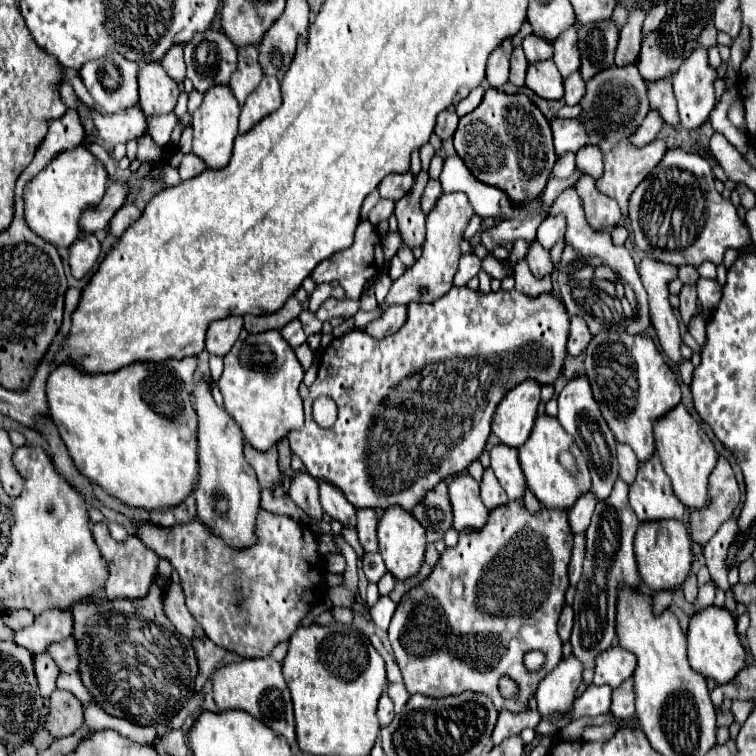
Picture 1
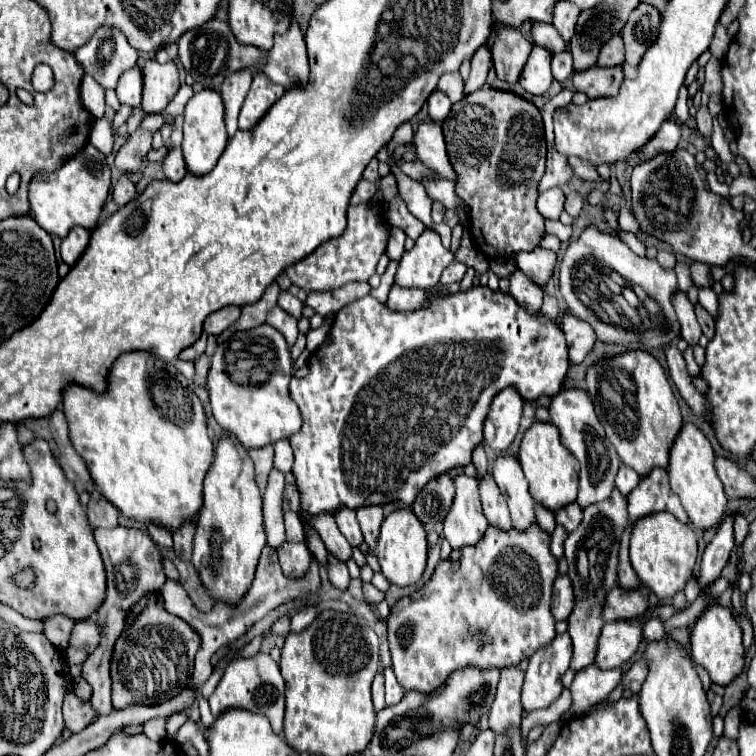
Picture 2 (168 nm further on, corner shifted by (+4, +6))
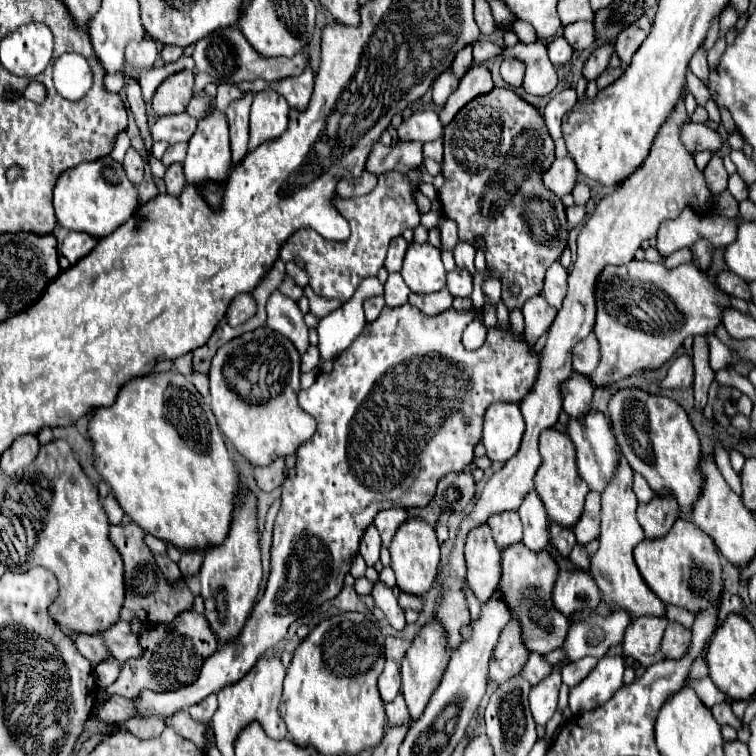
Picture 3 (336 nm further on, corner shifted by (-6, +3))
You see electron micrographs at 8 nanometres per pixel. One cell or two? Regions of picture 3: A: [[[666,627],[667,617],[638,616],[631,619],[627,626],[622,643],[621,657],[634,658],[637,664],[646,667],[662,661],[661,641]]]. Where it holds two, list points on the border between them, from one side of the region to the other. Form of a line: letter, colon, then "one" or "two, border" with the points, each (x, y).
A: one

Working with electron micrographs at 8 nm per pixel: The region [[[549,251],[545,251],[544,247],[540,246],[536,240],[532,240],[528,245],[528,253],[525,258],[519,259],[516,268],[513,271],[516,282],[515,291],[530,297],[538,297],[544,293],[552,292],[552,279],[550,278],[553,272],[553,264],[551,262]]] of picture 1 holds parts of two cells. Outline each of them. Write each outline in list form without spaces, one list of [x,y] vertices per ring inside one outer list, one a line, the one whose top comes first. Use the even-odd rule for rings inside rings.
[[[536,240],[530,242],[525,259],[529,265],[529,270],[532,271],[535,277],[541,278],[553,273],[554,266],[550,258],[549,251],[545,251],[544,247],[540,246],[540,243]]]
[[[525,258],[519,259],[516,268],[513,271],[516,282],[515,291],[530,297],[538,297],[544,293],[552,292],[551,275],[545,277],[535,277],[529,270],[529,265]]]

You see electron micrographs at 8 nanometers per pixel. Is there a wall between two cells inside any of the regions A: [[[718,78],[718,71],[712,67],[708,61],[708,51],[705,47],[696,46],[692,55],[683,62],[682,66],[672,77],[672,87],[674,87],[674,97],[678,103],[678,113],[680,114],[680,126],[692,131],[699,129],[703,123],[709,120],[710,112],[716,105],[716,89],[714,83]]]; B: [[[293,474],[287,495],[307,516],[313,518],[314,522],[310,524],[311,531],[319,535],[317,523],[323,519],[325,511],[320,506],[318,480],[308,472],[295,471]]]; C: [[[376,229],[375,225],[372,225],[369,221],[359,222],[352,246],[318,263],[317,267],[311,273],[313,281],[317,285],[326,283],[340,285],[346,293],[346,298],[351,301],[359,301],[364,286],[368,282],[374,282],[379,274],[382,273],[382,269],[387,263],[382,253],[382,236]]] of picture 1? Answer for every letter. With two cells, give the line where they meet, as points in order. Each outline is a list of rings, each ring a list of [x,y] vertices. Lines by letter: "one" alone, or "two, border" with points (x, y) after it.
A: one
B: one
C: one

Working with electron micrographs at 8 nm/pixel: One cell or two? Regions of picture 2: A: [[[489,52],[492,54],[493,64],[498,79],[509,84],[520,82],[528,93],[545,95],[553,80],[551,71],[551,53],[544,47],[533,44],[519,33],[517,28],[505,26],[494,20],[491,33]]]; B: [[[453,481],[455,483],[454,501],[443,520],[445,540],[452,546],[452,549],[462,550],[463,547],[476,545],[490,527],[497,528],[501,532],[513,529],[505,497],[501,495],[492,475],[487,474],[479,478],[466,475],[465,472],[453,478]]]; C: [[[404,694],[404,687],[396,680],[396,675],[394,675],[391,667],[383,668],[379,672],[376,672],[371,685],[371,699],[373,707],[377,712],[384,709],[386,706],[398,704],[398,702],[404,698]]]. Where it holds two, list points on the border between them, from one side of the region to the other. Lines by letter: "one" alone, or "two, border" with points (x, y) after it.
A: two, border (533, 44), (519, 74), (519, 80)
B: two, border (479, 478), (478, 498), (480, 508), (490, 526)
C: two, border (381, 670), (384, 678), (384, 701), (387, 705)

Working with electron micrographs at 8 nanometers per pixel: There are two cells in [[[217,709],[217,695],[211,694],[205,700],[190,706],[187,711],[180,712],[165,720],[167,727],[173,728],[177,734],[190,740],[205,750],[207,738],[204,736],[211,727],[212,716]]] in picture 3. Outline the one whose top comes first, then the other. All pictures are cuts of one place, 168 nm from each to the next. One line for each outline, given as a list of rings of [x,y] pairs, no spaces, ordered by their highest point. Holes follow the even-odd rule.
[[[211,694],[207,696],[205,700],[199,702],[199,704],[194,704],[190,706],[187,711],[190,713],[191,717],[199,723],[212,721],[212,716],[214,716],[217,709],[217,695]]]
[[[178,711],[174,716],[166,719],[165,722],[167,727],[173,728],[177,734],[194,742],[200,749],[205,750],[207,738],[204,735],[211,727],[211,723],[199,723],[198,721],[195,721],[188,711]]]

